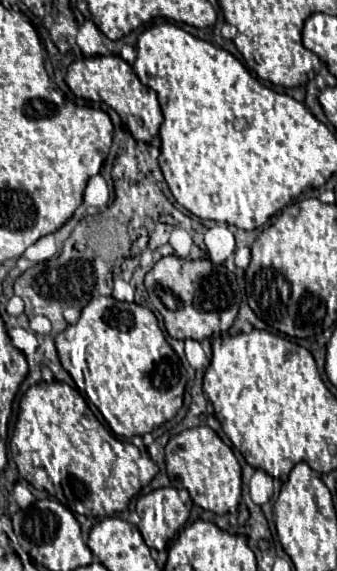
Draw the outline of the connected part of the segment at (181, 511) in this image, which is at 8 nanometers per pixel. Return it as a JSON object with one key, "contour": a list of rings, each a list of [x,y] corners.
{"contour":[[[159,487],[137,499],[137,513],[141,513],[139,531],[149,547],[167,547],[179,529],[185,525],[191,499],[185,489]]]}

